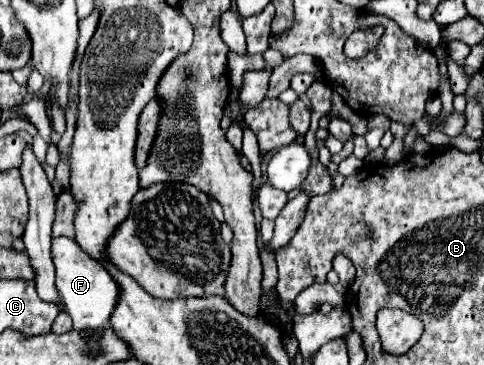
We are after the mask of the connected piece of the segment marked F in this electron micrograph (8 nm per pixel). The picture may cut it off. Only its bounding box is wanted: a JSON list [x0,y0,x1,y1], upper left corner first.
[52,237,120,329]

